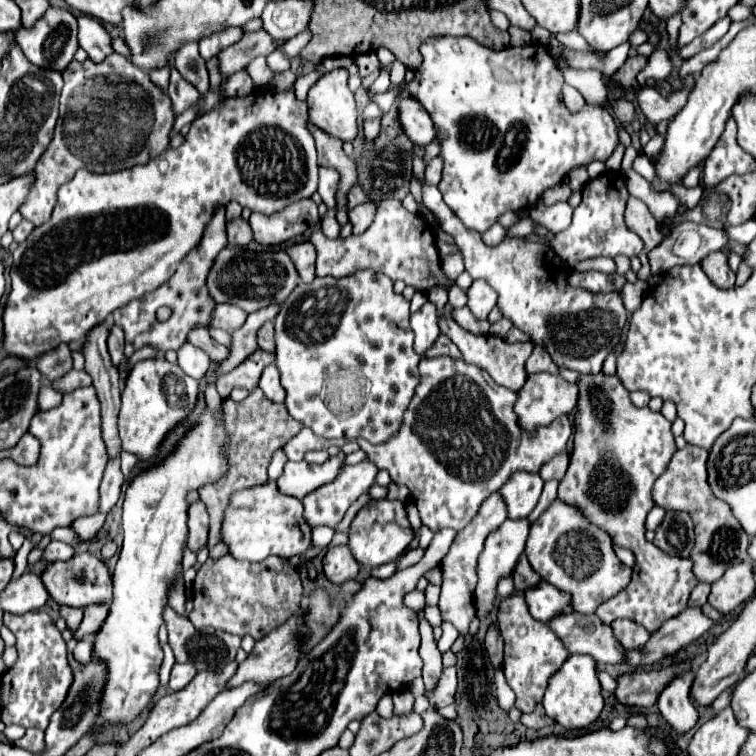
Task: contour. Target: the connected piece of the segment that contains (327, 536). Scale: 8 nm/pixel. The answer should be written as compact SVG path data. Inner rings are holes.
M327 526L314 528L312 530L312 546L326 548L326 546L330 546L332 536L334 536L334 530L332 528L328 528Z

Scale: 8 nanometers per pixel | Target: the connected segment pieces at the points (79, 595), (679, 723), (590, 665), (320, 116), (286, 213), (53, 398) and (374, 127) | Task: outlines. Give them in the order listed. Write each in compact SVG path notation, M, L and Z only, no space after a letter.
M80 552L66 562L46 564L40 578L44 582L48 596L60 606L86 608L92 602L110 602L110 598L112 598L112 578L108 576L104 562L88 552Z
M686 672L680 678L674 678L658 698L660 716L676 734L686 734L698 722L698 710L690 700L692 674Z
M570 656L564 666L550 678L546 694L542 698L542 706L546 710L546 716L568 730L588 728L600 716L604 706L600 690L602 688L596 676L596 662L590 660L590 656Z
M336 68L328 74L324 74L308 92L308 106L310 106L310 122L324 130L326 134L340 138L342 142L354 142L358 136L358 112L354 104L354 96L346 84L348 70Z
M308 198L296 204L290 204L282 212L264 216L254 212L250 216L250 226L254 230L254 240L262 246L282 246L296 236L302 236L306 230L320 224L318 206Z
M46 384L40 388L40 394L38 394L38 404L40 404L40 410L48 410L48 408L54 408L62 402L64 394L60 394L60 390L54 390L52 384Z
M374 118L366 120L363 125L363 130L365 139L368 140L368 142L371 142L379 134L380 119Z

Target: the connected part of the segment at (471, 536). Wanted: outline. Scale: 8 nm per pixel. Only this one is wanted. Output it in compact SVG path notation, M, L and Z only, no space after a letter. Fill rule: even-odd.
M492 494L482 504L478 516L464 530L458 532L458 536L454 538L454 544L450 546L450 552L440 562L440 568L442 568L442 574L444 574L444 584L442 584L442 594L440 594L442 618L450 620L460 630L460 634L468 632L468 624L476 616L476 608L474 608L474 588L476 588L476 582L478 582L476 566L478 566L478 556L484 548L484 540L504 520L506 520L506 506L504 506L500 494ZM492 506L494 506L494 510L490 510Z

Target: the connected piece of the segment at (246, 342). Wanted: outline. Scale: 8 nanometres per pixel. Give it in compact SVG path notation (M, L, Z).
M278 306L262 308L258 312L248 314L248 320L244 322L244 326L232 334L230 356L222 364L216 364L216 374L226 374L226 372L234 370L238 364L242 364L242 360L246 360L246 356L254 354L258 350L258 344L256 344L258 328L262 328L262 324L266 324L266 320L274 320L276 314L278 314Z

